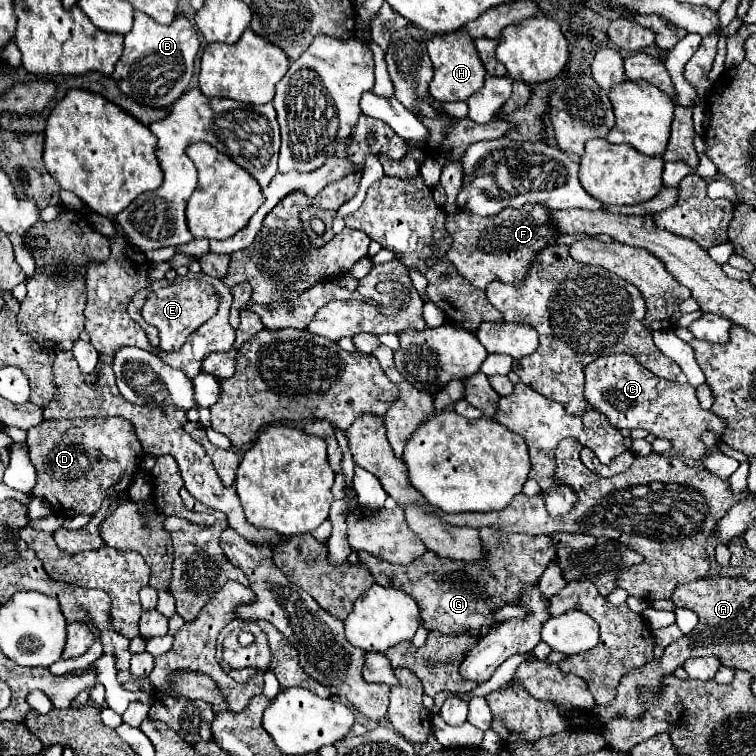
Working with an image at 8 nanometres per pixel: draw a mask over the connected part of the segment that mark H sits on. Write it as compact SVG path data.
M465 29L431 37L427 41L427 51L429 51L433 69L435 69L435 75L429 83L429 93L433 99L437 99L437 101L467 101L485 83L483 63L479 61L473 39Z

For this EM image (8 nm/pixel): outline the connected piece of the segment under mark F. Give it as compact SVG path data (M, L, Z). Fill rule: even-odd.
M525 203L521 209L505 207L497 215L489 217L459 211L447 217L447 231L453 237L447 259L469 283L483 291L491 281L503 281L511 285L523 283L523 277L527 275L537 253L555 243L559 237L551 225L551 209L537 203Z

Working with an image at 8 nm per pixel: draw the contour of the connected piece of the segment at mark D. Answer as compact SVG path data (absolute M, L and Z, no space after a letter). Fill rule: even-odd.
M123 417L43 421L27 431L27 445L37 469L35 495L49 501L57 513L93 515L107 495L133 485L133 467L137 473L143 457L135 429Z

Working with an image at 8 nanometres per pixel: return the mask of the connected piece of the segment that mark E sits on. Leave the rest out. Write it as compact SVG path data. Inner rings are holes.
M183 279L153 291L143 305L143 319L159 329L159 339L161 339L159 349L169 353L169 351L178 351L199 325L203 325L211 315L215 315L217 305L219 297L215 297L213 285L201 279Z

